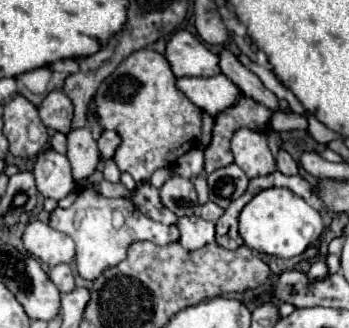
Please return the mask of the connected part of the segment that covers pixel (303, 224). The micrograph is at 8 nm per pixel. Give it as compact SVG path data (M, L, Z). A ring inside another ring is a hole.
M266 188L256 194L240 212L240 236L250 250L278 258L300 256L324 232L322 216L304 198L288 188Z

